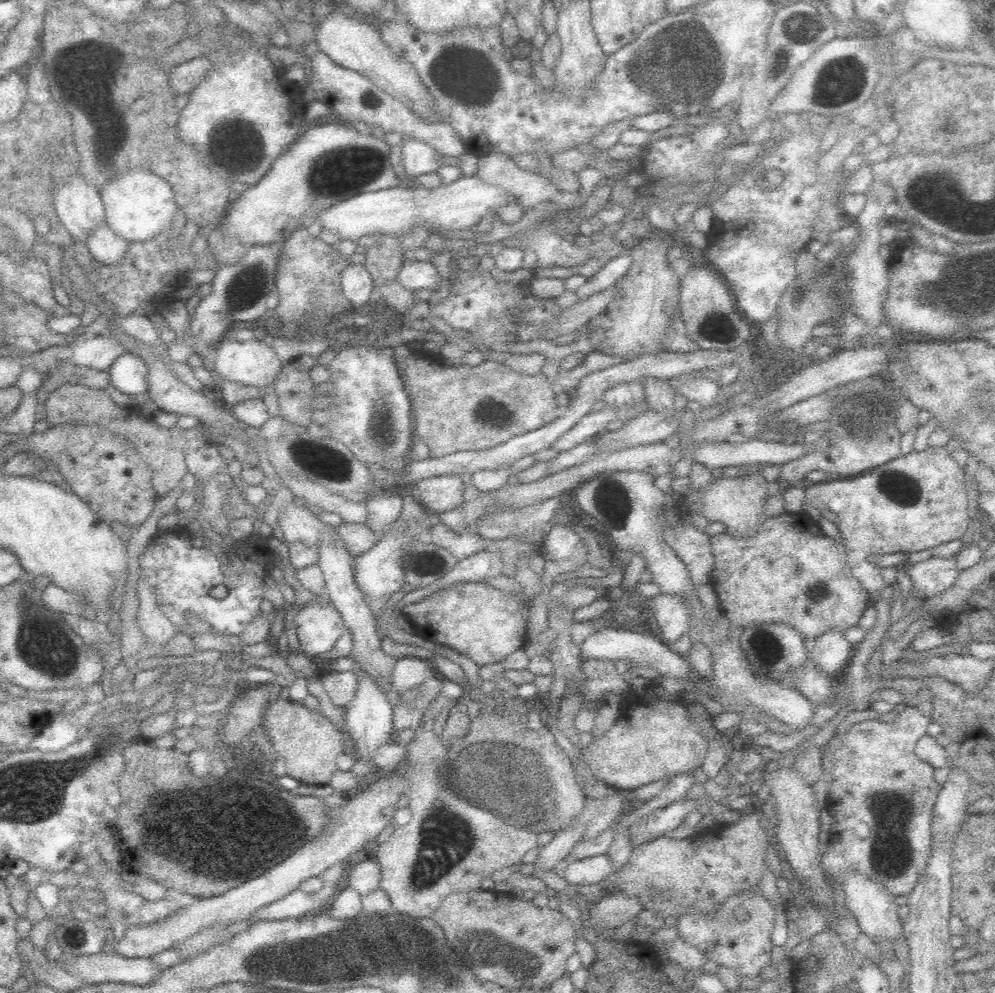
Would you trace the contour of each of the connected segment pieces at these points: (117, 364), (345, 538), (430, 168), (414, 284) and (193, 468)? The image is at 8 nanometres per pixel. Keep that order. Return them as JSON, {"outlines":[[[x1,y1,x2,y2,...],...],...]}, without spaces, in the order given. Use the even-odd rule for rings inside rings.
{"outlines":[[[127,351,114,360,109,368,110,382,116,390,136,398,137,395,147,393,148,367,141,356]],[[342,521,335,532,348,553,354,558,368,552,377,543,378,532,374,532,368,525,362,523,346,523]],[[403,136,401,146,401,156,397,160,406,169,409,176,435,173,442,166,442,156,436,152,426,141,414,138,413,136]],[[413,259,402,263,395,280,412,292,421,289,436,292,441,285,442,278,432,262,419,262]],[[206,444,203,447,188,452,185,463,188,471,192,473,197,482,214,474,217,470,225,468,226,463,218,452,219,445]]]}

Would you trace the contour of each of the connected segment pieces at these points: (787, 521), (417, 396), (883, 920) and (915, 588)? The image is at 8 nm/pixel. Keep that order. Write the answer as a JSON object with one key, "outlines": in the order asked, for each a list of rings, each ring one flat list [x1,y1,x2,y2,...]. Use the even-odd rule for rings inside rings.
{"outlines":[[[803,510,767,518,752,536,732,536,726,532,710,536,709,540,713,562,710,584,732,627,742,629,760,622,783,622,793,626,804,639,815,639,832,628,846,631,850,626,856,626,871,603,867,590,852,576,851,568,846,564,842,540,826,536,815,524,814,515]],[[415,352,402,361,402,377,409,393,413,413,414,440,427,444,430,458,440,458,464,450,492,448,512,436,538,430,558,418,556,382,544,373,522,374,510,370,495,358,474,366,463,363,448,366,428,360,432,370,424,368,424,358]],[[850,874,841,884,843,889,842,901,845,902,846,913,857,920,861,932,873,938,887,938,888,940,904,940,900,934,903,922,900,920,896,896,886,887,878,885,874,880,862,874]],[[956,554,933,555,928,560,904,569,912,584,912,598,916,601,922,601,948,590,956,582,959,575,956,558]]]}

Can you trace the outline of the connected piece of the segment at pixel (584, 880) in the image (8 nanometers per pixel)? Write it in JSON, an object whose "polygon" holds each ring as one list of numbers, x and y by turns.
{"polygon":[[602,854,568,862,562,877,568,881,569,888,576,890,579,886,598,884,614,874,614,871,609,855]]}

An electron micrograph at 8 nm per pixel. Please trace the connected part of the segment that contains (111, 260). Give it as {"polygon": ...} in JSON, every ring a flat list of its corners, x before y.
{"polygon":[[106,224,96,228,85,244,92,252,92,257,104,264,116,264,120,258,124,258,124,252,128,248,128,242,118,238]]}

